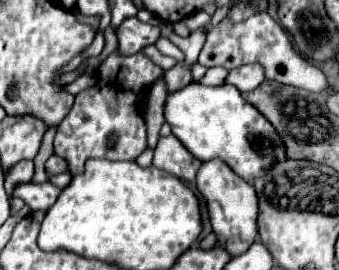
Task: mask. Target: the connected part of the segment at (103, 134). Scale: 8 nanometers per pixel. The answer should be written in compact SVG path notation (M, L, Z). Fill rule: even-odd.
M117 48L97 69L97 83L79 95L63 123L55 133L55 155L63 157L69 165L69 173L83 173L87 159L127 159L135 161L147 147L147 127L141 117L141 101L147 89L163 69L155 65L142 52L132 56L122 56ZM111 87L111 93L101 93L101 89Z

